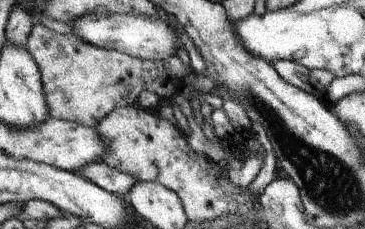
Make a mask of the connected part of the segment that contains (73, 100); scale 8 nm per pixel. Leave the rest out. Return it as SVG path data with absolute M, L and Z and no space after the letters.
M34 24L28 34L25 48L39 69L43 96L50 118L77 123L94 128L95 125L115 107L134 105L140 91L152 91L160 101L172 101L182 87L183 78L192 70L172 54L159 60L143 60L114 50L92 47L73 35L72 32L58 33L39 24Z

